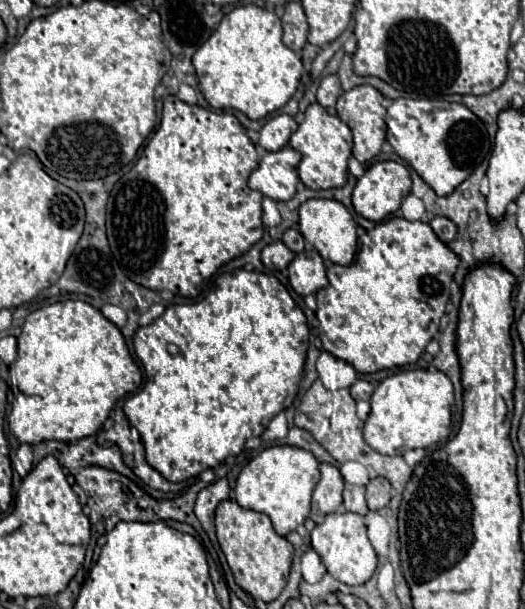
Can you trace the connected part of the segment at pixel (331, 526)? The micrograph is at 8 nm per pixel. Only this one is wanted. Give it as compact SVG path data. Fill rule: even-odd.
M353 512L327 514L323 522L317 524L315 530L311 532L311 546L323 560L327 572L347 586L365 584L377 568L377 554L367 538L365 518L359 514L353 514Z

